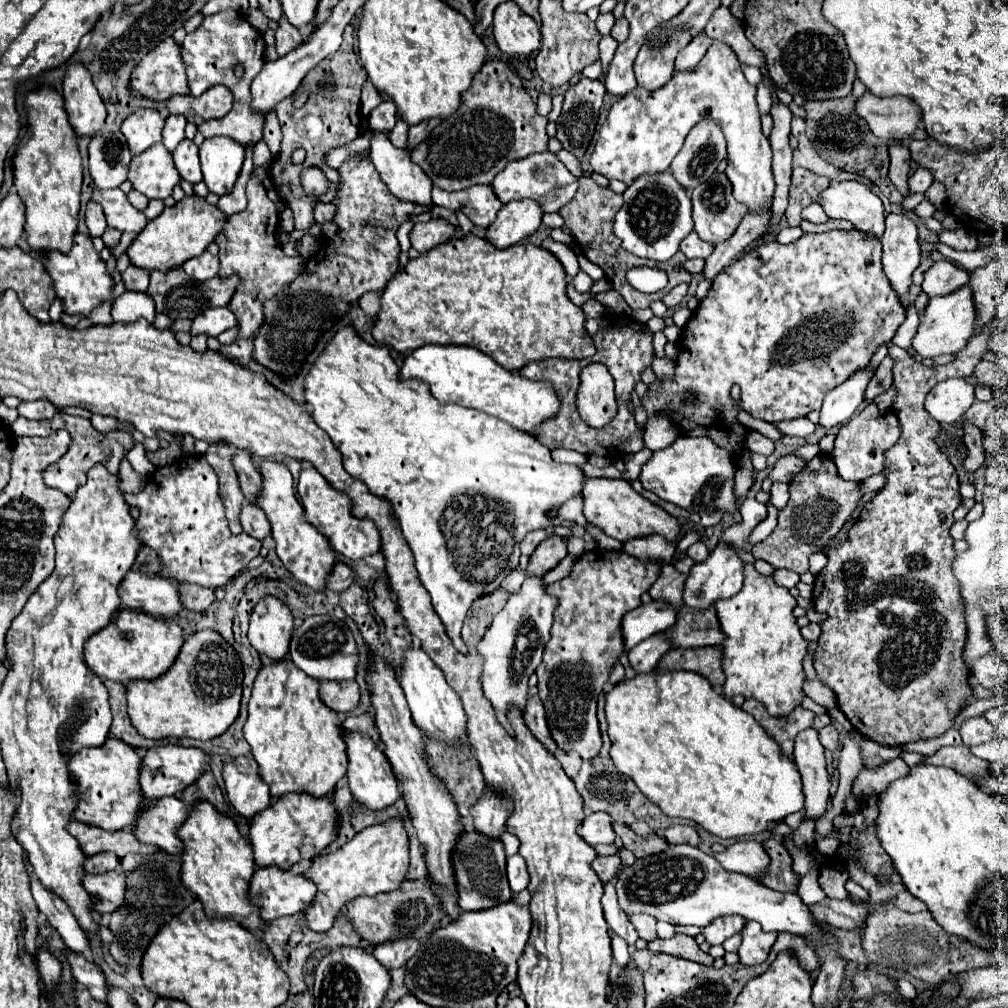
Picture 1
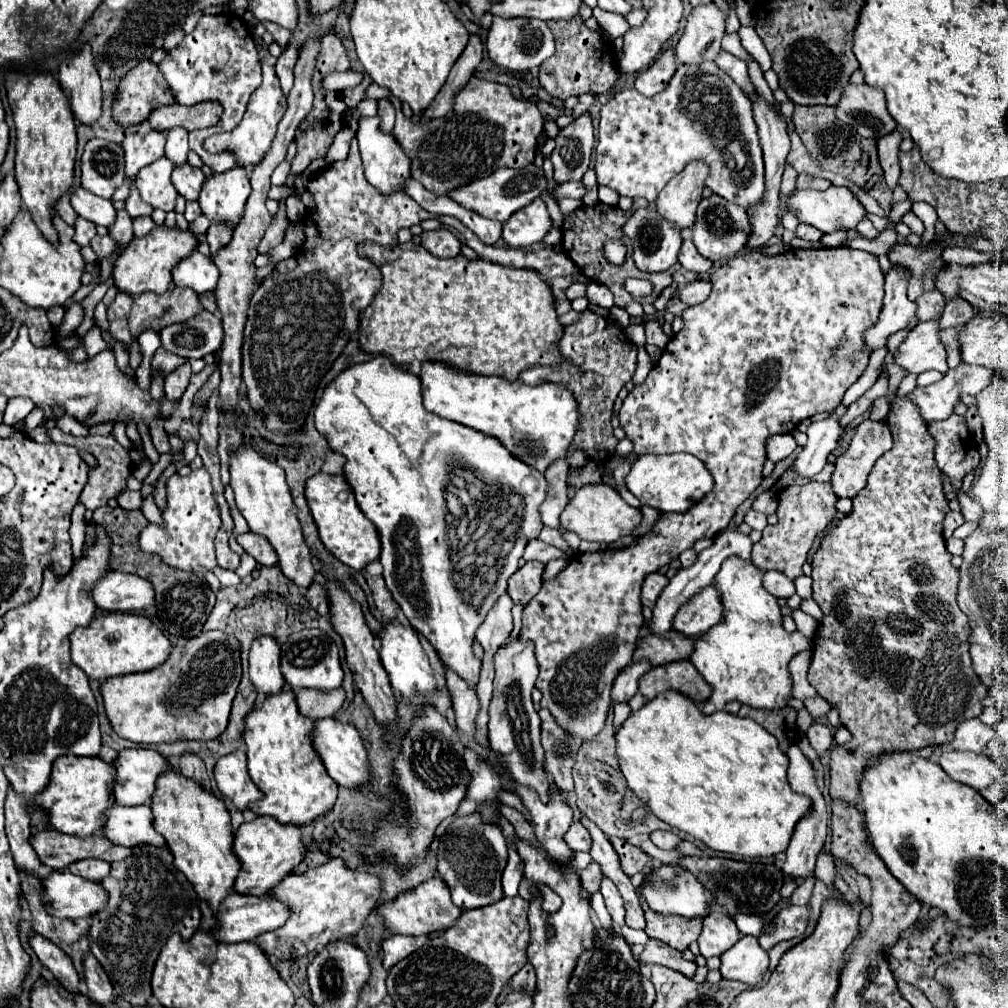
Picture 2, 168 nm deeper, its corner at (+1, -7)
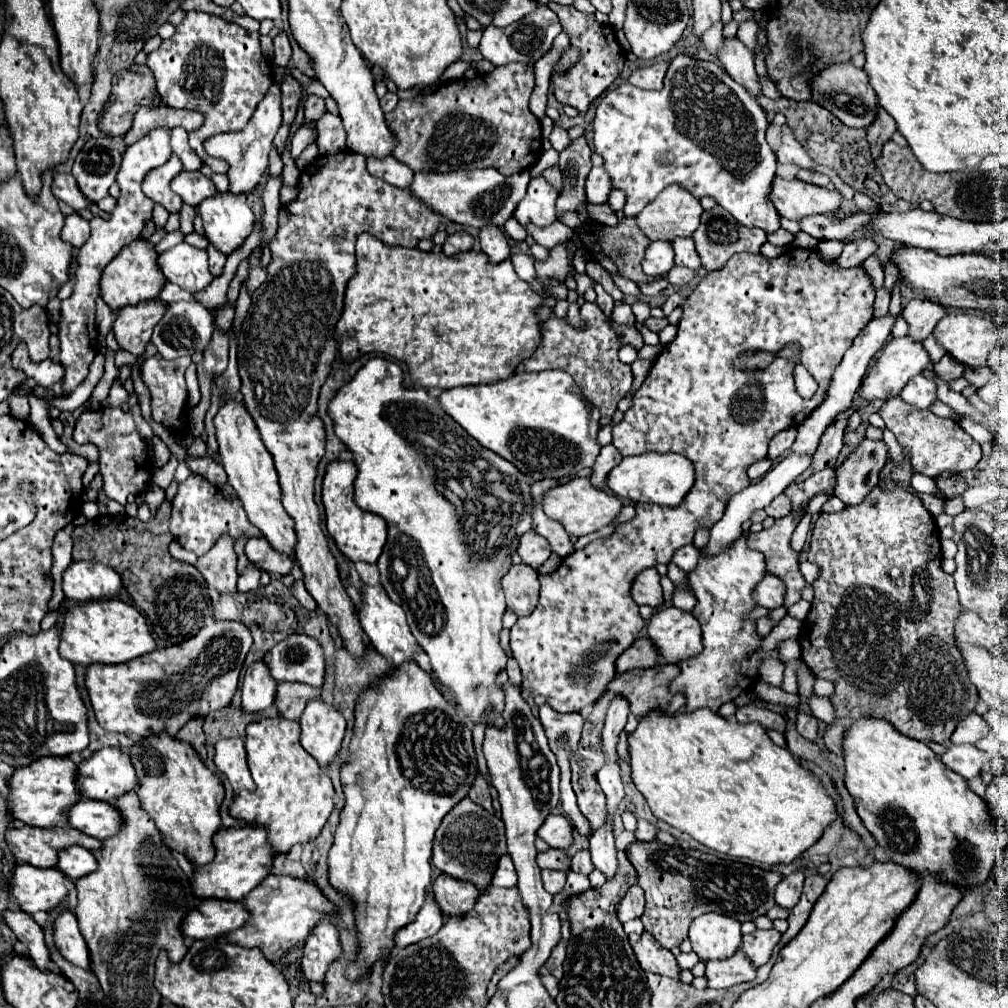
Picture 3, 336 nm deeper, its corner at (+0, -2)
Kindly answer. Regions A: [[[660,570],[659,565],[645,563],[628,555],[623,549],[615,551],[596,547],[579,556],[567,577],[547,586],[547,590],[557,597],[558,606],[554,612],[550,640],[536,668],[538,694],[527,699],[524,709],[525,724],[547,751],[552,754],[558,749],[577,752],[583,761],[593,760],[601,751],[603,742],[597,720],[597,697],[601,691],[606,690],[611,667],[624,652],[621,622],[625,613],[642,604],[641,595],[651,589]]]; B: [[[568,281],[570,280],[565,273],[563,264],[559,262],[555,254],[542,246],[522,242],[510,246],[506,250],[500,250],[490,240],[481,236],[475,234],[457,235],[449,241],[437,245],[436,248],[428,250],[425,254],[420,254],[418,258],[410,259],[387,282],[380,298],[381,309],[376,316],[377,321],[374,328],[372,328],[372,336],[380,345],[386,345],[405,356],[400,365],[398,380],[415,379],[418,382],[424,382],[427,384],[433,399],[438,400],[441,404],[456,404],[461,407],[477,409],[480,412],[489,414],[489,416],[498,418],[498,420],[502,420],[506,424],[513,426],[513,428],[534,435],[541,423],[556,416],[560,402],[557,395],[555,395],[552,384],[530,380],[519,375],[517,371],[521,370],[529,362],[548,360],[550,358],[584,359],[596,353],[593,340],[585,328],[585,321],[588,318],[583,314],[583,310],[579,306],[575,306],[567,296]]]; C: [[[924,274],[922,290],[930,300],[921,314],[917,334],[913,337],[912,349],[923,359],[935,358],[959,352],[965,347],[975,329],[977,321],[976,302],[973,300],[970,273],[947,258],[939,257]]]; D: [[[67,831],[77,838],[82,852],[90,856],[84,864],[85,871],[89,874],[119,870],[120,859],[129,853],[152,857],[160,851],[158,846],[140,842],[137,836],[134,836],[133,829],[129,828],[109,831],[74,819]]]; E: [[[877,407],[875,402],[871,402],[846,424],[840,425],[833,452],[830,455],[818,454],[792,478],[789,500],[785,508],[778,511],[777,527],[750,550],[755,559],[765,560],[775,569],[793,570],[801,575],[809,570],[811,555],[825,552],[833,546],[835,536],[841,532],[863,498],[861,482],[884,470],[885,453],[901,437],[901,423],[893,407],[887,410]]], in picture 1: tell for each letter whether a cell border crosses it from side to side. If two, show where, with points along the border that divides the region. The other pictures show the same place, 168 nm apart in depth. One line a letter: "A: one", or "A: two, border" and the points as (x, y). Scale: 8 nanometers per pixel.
A: two, border (538, 694), (545, 712), (547, 727), (558, 748)
B: two, border (404, 355), (426, 344), (472, 345), (478, 347), (502, 367), (516, 372)
C: two, border (968, 283), (961, 285), (948, 294), (935, 295), (930, 299)
D: two, border (90, 857), (101, 851), (111, 851), (119, 859)
E: two, border (830, 454), (836, 472), (843, 479), (858, 480), (860, 482)

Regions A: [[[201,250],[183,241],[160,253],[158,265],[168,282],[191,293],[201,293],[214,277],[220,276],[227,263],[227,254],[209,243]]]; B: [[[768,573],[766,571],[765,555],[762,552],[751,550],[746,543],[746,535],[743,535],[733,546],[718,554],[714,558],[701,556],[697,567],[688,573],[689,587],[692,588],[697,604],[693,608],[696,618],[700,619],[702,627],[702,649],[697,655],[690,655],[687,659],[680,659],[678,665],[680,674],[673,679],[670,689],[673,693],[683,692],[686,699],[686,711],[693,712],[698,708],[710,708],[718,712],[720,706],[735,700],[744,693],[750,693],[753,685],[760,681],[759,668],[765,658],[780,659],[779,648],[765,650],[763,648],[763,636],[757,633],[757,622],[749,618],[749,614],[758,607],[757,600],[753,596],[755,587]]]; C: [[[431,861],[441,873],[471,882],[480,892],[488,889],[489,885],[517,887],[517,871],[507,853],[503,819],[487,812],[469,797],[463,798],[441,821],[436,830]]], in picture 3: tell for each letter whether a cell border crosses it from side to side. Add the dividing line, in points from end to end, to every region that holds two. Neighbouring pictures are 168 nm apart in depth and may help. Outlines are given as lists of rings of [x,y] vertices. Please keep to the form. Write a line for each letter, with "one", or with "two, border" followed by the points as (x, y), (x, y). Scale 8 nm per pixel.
A: two, border (206, 250), (208, 268), (214, 276)
B: one
C: two, border (506, 853), (496, 863), (491, 881), (492, 884)

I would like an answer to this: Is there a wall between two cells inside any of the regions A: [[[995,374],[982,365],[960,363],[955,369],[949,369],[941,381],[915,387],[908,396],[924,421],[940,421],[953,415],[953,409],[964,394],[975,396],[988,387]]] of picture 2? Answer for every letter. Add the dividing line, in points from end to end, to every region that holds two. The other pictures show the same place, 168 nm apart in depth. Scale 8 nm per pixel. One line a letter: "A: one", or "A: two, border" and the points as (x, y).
A: one

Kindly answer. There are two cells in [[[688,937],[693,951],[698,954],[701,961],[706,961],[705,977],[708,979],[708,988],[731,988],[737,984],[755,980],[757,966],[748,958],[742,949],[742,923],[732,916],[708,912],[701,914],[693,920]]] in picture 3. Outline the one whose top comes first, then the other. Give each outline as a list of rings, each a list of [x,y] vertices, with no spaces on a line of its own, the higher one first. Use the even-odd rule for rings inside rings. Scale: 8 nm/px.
[[[708,912],[693,920],[688,937],[701,961],[730,958],[742,945],[742,923],[729,915]]]
[[[740,946],[730,958],[706,961],[704,976],[708,979],[708,988],[731,988],[755,980],[757,968]]]

